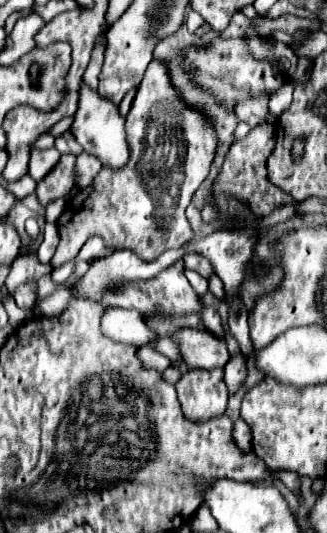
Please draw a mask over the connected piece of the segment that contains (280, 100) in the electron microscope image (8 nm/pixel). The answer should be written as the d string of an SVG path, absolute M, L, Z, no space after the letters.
M287 83L275 95L269 97L269 113L275 119L283 109L287 109L287 105L291 105L291 93L293 93L293 87L291 87L291 83Z

